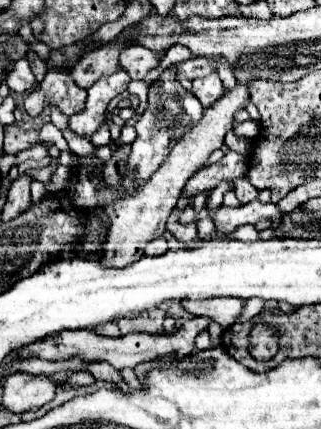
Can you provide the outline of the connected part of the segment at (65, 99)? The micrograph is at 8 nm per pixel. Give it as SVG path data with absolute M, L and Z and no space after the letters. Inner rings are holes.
M47 68L47 76L41 82L37 94L39 96L27 96L25 100L25 110L29 116L41 114L47 104L57 104L61 112L65 112L67 116L79 114L85 108L87 98L87 90L73 82L71 70L57 70L57 68ZM51 72L63 72L63 74L51 74Z

